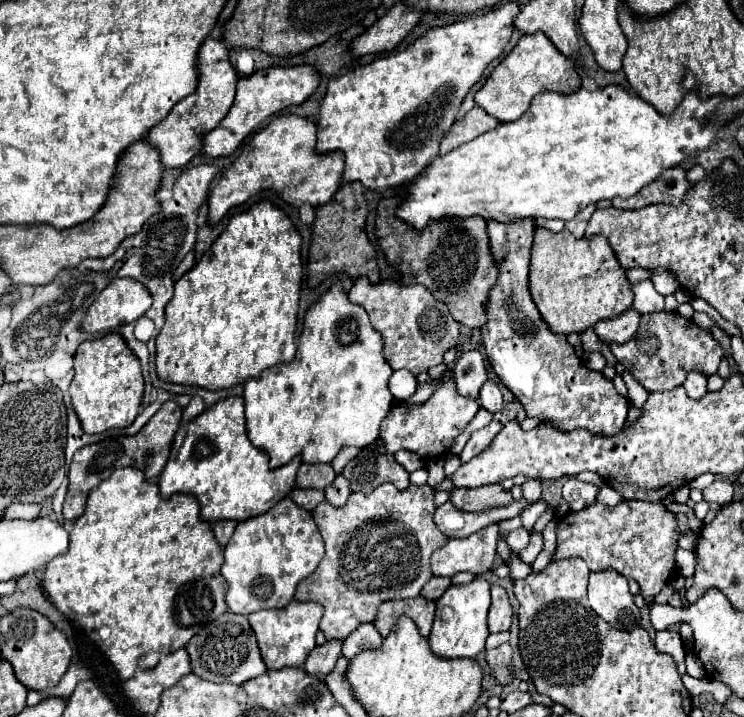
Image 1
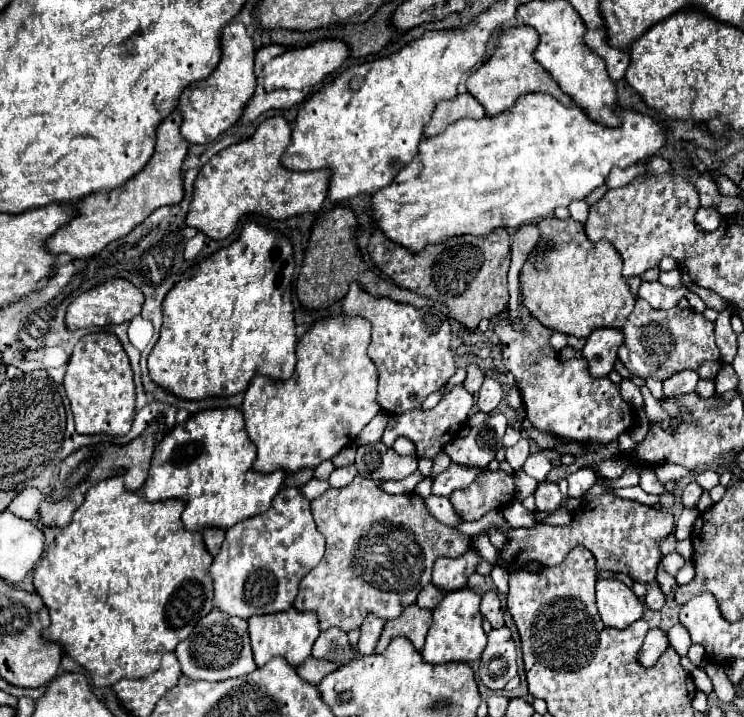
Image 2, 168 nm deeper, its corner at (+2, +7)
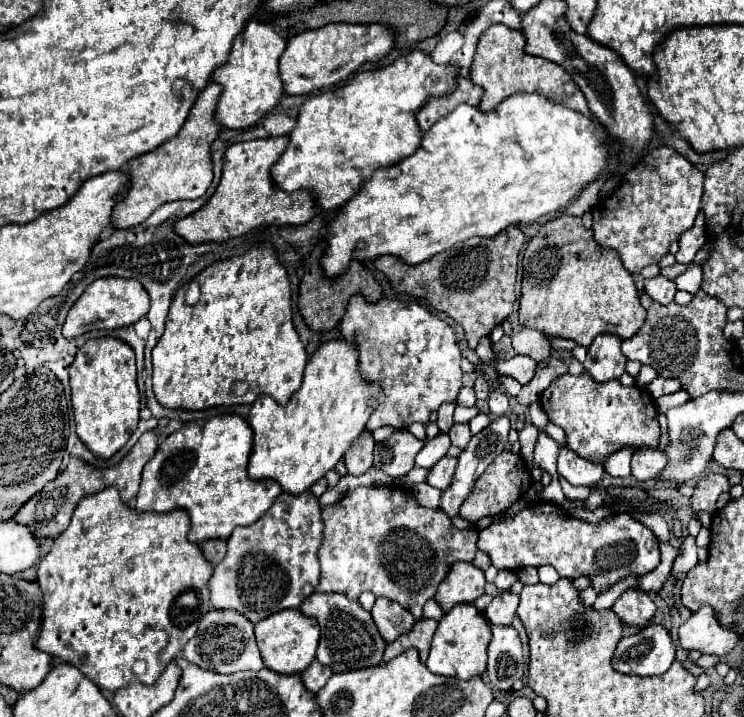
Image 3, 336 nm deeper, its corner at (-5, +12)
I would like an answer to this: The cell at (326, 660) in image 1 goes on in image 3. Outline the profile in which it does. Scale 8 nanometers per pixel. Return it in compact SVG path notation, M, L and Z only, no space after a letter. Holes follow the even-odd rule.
M314 660L310 664L310 668L306 668L306 672L302 672L302 680L304 680L306 688L314 694L322 690L322 686L328 682L330 676L332 676L330 668L326 668L324 664L318 664L318 660Z

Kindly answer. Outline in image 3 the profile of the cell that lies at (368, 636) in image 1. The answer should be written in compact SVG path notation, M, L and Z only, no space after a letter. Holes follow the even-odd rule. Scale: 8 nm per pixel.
M376 598L376 604L372 608L372 620L386 642L396 640L414 624L412 614L388 598Z

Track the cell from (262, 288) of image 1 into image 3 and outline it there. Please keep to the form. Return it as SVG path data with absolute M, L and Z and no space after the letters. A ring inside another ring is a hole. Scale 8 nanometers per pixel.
M256 244L242 256L220 260L196 276L200 300L194 306L184 302L182 290L174 296L162 340L152 352L154 394L168 408L204 410L210 406L252 404L258 394L270 394L278 404L286 404L300 388L308 354L292 322L292 294L288 272L278 260L272 244Z

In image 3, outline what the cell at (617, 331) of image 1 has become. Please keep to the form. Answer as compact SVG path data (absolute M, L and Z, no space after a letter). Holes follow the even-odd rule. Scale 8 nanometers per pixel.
M600 334L588 348L584 368L596 382L620 378L626 368L626 356L620 350L620 338L614 334Z

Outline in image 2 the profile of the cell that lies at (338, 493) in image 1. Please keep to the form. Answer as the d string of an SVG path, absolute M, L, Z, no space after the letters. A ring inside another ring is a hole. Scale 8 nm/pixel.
M355 465L339 467L339 469L335 469L335 471L331 473L331 477L329 477L329 485L331 485L331 487L345 487L345 485L349 485L357 475L359 475L359 473L357 473Z

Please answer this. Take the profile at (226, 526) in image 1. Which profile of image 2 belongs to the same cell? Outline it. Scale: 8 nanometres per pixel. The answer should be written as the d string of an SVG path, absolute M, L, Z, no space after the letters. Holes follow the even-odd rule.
M205 529L203 531L203 541L205 541L205 547L211 553L211 557L215 557L219 553L223 539L225 539L225 531L223 529Z

